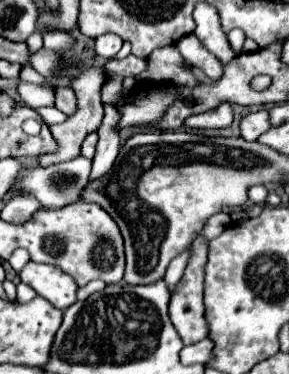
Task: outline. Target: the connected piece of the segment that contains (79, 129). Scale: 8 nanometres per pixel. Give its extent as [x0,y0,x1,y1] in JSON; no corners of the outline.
[40,68,106,166]

